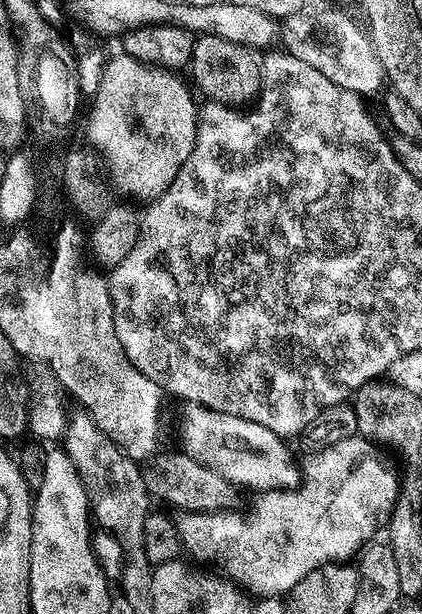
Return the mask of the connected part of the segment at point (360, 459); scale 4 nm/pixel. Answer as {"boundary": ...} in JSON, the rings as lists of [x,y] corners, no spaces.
{"boundary":[[[362,436],[332,442],[314,452],[316,454],[308,456],[307,463],[302,463],[298,486],[291,490],[262,491],[251,510],[244,514],[238,514],[232,508],[180,513],[175,518],[175,527],[179,530],[182,549],[186,553],[188,550],[196,563],[212,562],[216,571],[222,572],[251,596],[286,596],[302,578],[309,576],[309,572],[330,562],[343,564],[354,559],[376,537],[379,517],[390,515],[395,507],[400,479],[396,471],[394,474],[379,463],[372,443]]]}

